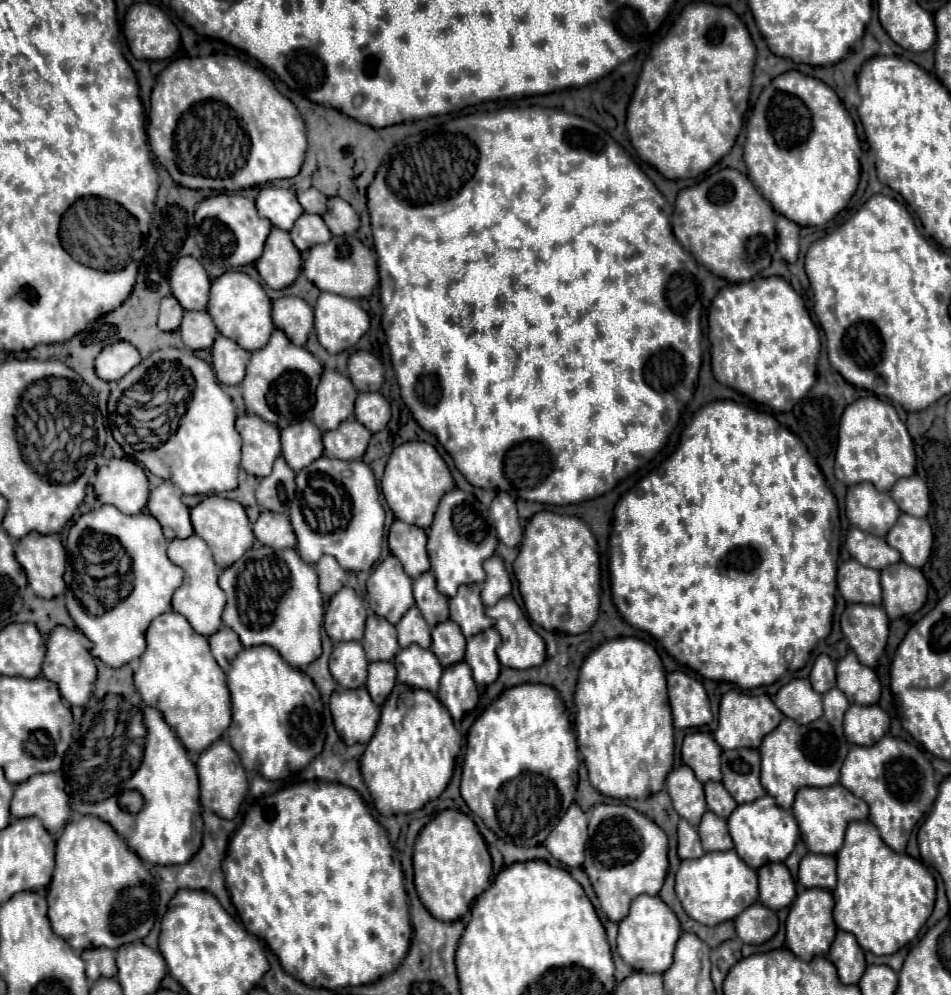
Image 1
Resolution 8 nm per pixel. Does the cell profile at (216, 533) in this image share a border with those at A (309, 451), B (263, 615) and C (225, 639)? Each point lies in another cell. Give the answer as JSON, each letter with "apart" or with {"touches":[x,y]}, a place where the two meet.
{"A":"apart","B":{"touches":[239,557]},"C":"apart"}

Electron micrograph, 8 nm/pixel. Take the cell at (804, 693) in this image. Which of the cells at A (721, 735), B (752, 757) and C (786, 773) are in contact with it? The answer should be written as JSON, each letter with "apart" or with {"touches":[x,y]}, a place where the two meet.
{"A":{"touches":[778,708]},"B":"apart","C":{"touches":[799,722]}}

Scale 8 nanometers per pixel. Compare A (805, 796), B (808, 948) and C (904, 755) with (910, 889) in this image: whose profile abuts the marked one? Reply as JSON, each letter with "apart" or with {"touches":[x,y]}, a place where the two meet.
{"A":{"touches":[845,831]},"B":{"touches":[832,910]},"C":{"touches":[883,839]}}

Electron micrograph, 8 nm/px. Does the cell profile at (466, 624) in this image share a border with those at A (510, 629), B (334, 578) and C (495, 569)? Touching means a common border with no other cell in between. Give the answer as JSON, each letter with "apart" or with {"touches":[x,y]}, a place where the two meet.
{"A":{"touches":[489,617]},"B":"apart","C":{"touches":[481,597]}}

